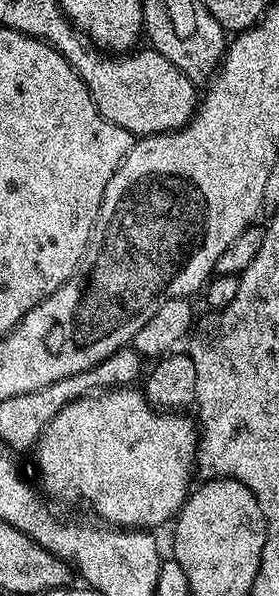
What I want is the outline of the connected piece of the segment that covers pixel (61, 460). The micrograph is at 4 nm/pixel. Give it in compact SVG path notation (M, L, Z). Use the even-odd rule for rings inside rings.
M127 386L99 390L61 408L46 423L46 429L38 435L38 443L32 449L34 464L38 467L36 484L51 501L91 508L99 516L97 519L107 525L158 530L161 524L169 525L177 517L192 491L190 471L193 473L196 468L200 432L191 417L190 421L186 414L174 410L156 411L146 399L145 391L136 389Z

